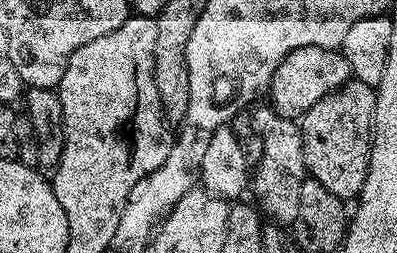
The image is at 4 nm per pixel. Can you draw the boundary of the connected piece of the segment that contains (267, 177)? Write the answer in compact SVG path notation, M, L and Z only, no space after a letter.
M258 107L250 112L250 116L253 129L257 129L263 142L263 152L261 161L254 164L249 187L252 192L255 190L254 202L258 210L266 218L268 215L272 224L291 225L297 217L297 204L301 202L301 185L308 178L307 166L303 164L303 133L296 120L281 117L274 107Z

